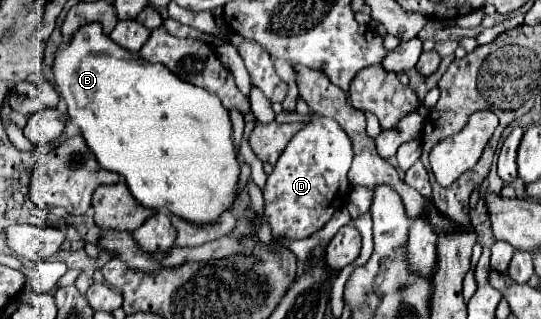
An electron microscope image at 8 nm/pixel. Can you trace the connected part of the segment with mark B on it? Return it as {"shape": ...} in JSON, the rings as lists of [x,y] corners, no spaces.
{"shape":[[[89,23],[89,25],[81,27],[73,35],[73,39],[55,55],[53,75],[55,75],[57,91],[61,93],[61,97],[67,103],[67,111],[69,111],[71,121],[81,127],[81,133],[83,133],[89,149],[95,153],[97,161],[101,163],[101,167],[105,167],[107,171],[115,171],[115,173],[123,175],[129,191],[133,193],[133,197],[141,205],[145,205],[149,209],[161,209],[163,207],[171,215],[177,215],[177,217],[181,217],[185,221],[191,221],[193,225],[213,225],[213,223],[219,221],[221,213],[233,209],[233,203],[235,203],[235,199],[239,195],[239,159],[237,159],[237,149],[235,149],[235,143],[233,143],[233,127],[231,127],[229,111],[221,105],[221,101],[215,95],[211,95],[209,91],[205,91],[205,89],[201,89],[197,85],[181,81],[177,75],[173,75],[161,63],[147,63],[137,53],[125,51],[115,41],[111,41],[109,37],[103,35],[99,23]]]}

